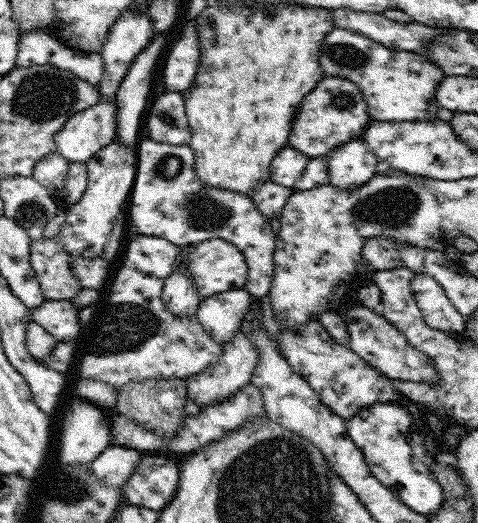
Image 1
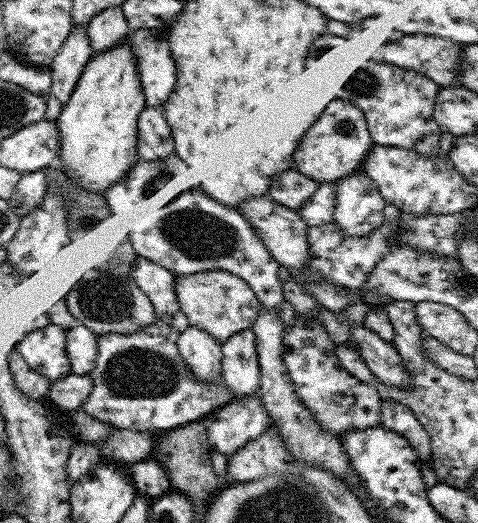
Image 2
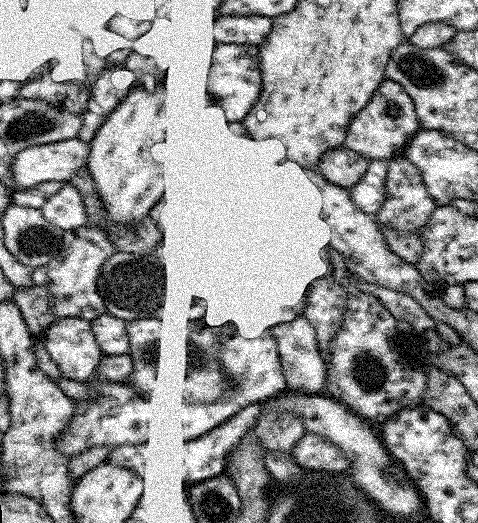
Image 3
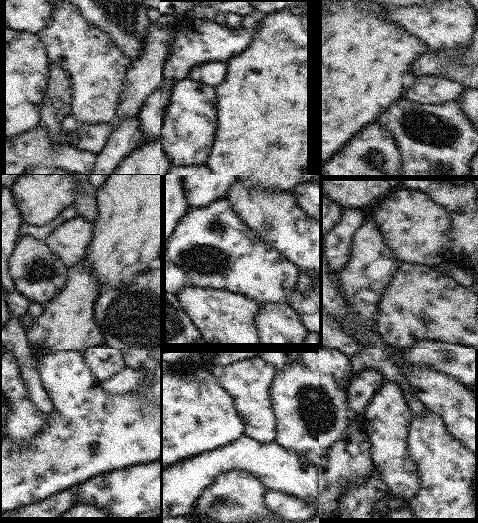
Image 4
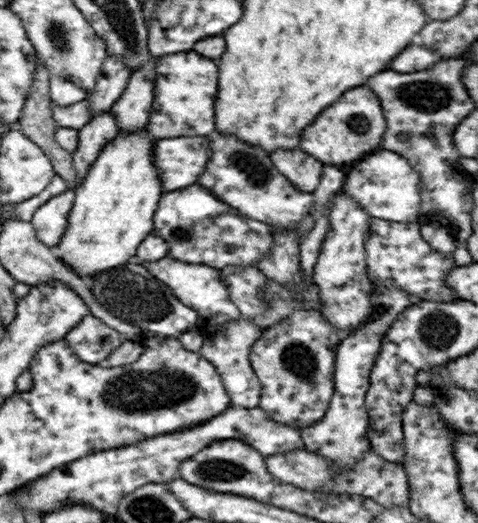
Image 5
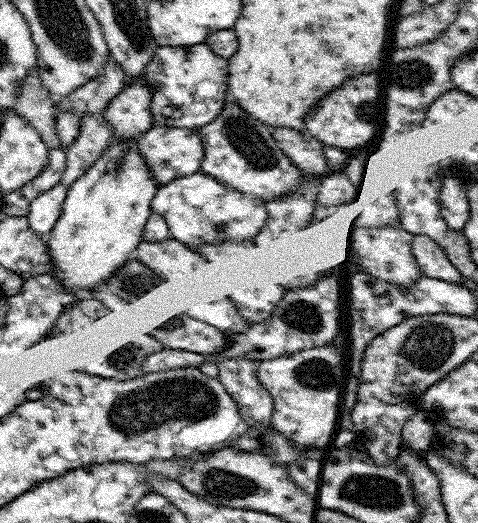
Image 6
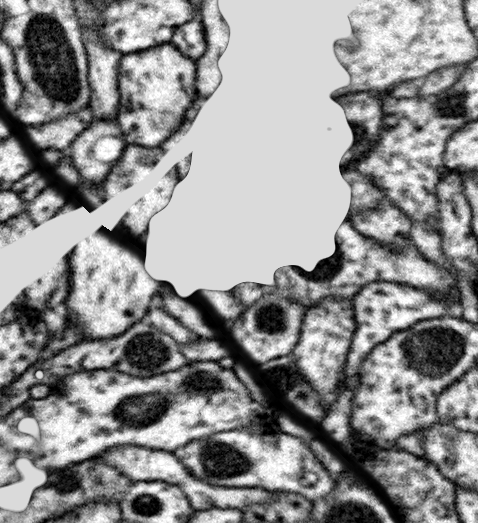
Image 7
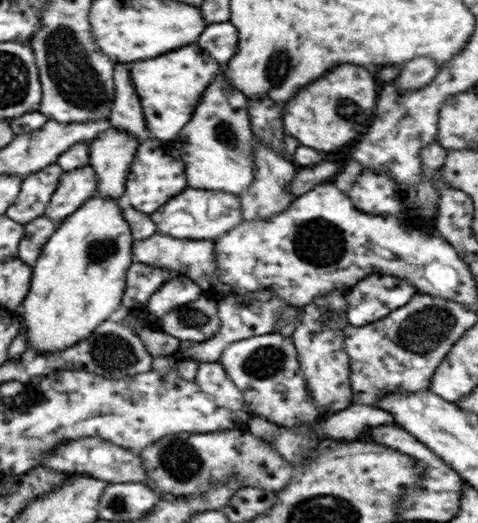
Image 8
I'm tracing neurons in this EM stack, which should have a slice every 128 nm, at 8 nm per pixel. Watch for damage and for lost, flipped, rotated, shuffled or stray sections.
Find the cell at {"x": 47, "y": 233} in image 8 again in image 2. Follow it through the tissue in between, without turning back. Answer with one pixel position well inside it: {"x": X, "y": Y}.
{"x": 29, "y": 193}

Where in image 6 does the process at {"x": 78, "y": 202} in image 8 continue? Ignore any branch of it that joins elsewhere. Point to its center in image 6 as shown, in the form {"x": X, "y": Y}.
{"x": 96, "y": 134}

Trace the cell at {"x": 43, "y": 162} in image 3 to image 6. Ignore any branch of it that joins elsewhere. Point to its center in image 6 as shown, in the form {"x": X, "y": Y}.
{"x": 21, "y": 155}

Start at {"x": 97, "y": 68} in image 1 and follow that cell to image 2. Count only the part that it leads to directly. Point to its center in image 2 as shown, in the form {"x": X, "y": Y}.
{"x": 3, "y": 67}

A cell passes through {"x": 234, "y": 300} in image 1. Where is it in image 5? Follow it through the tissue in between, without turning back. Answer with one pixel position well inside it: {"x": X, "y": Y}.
{"x": 229, "y": 350}

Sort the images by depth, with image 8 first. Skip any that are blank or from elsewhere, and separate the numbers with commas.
8, 7, 6, 5, 4, 3, 2, 1

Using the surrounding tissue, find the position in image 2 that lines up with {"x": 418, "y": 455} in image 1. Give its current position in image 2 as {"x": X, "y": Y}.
{"x": 431, "y": 478}

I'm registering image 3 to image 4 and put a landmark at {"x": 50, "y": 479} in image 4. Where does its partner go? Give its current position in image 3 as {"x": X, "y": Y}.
{"x": 58, "y": 459}

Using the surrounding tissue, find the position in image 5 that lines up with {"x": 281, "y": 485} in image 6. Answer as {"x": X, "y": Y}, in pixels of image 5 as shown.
{"x": 265, "y": 469}

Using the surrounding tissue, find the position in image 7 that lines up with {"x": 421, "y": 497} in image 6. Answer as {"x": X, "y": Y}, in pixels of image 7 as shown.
{"x": 436, "y": 505}

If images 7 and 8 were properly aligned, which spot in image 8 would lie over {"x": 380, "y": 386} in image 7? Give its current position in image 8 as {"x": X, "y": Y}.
{"x": 377, "y": 363}

